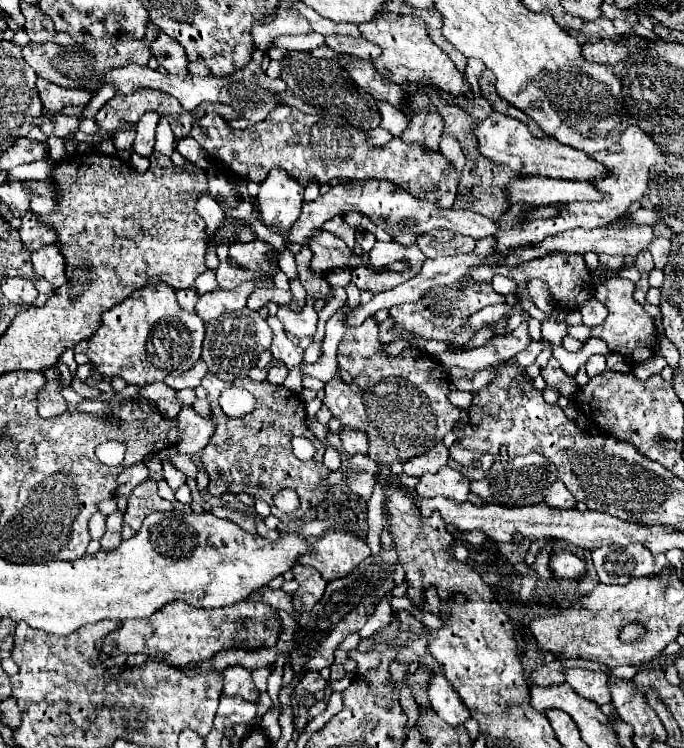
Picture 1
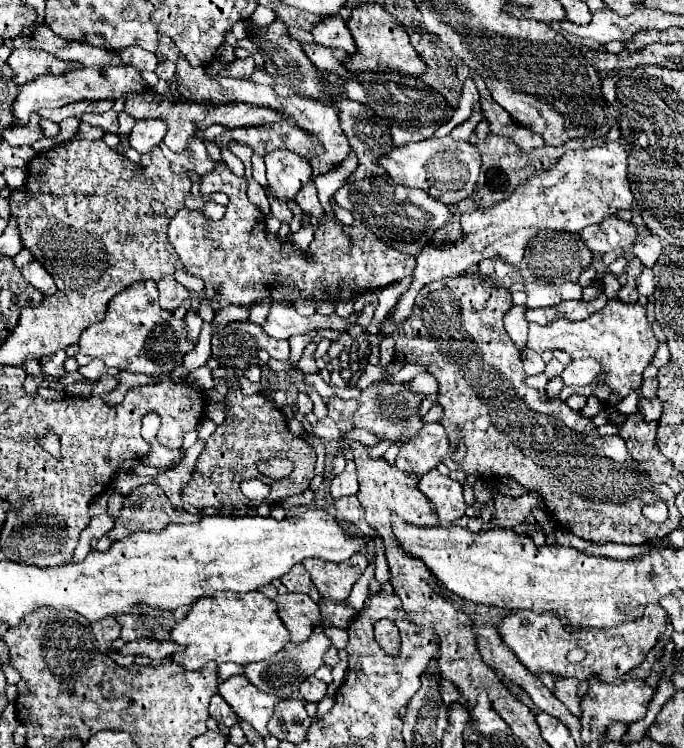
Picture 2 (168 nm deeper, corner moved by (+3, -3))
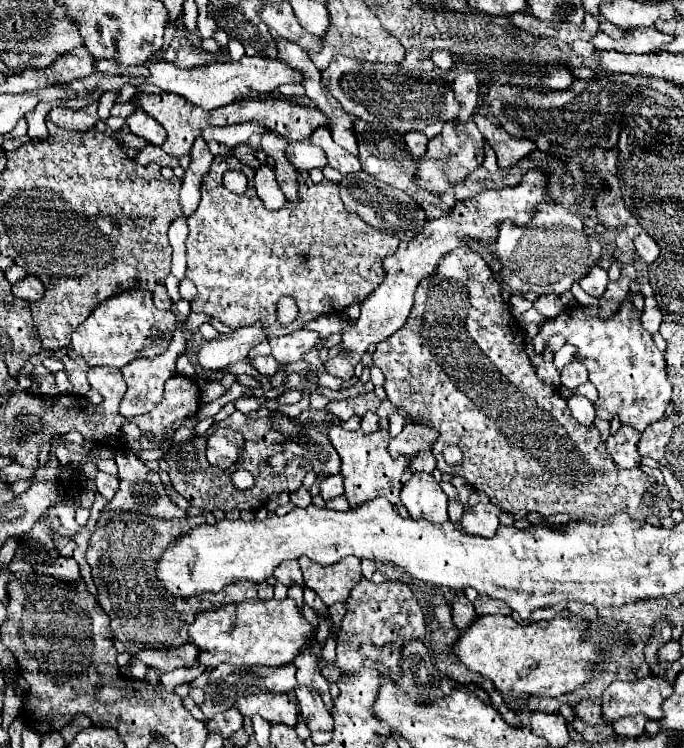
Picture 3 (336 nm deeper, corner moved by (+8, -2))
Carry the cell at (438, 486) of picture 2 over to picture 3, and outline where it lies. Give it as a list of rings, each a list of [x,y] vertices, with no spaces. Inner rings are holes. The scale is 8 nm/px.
[[[413,473],[401,489],[401,501],[411,519],[425,519],[437,525],[449,521],[447,495],[429,473]]]

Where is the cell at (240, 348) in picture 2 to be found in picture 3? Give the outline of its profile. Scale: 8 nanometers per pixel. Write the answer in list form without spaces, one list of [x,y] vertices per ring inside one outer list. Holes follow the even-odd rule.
[[[299,329],[289,335],[269,339],[269,345],[273,349],[273,357],[279,363],[295,363],[301,361],[305,353],[309,353],[313,347],[319,345],[319,333]]]

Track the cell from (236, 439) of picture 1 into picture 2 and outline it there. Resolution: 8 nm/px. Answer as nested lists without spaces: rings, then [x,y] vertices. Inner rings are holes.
[[[218,368],[214,370],[214,378],[234,380],[234,387],[222,401],[226,408],[226,420],[214,430],[214,434],[208,438],[204,446],[204,452],[198,456],[192,480],[182,488],[182,500],[198,508],[246,504],[248,500],[240,492],[240,482],[246,478],[260,478],[254,462],[262,458],[268,460],[268,456],[290,458],[294,464],[294,472],[280,482],[274,482],[272,478],[266,476],[262,478],[262,482],[270,486],[270,496],[266,498],[266,502],[278,504],[282,498],[288,498],[292,494],[302,494],[310,486],[310,480],[314,478],[314,464],[316,464],[314,448],[288,432],[284,414],[272,406],[270,398],[266,398],[261,393],[242,396],[238,378],[230,370]]]

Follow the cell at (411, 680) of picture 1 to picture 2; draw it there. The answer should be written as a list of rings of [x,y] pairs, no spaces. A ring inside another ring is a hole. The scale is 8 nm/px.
[[[442,680],[442,700],[444,700],[446,706],[450,706],[450,704],[460,700],[460,692],[450,680]]]

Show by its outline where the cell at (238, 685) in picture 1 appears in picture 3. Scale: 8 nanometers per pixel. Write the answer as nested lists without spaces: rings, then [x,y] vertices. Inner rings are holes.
[[[243,695],[235,701],[235,709],[243,717],[253,717],[261,715],[265,721],[271,723],[285,723],[285,725],[295,725],[297,723],[297,705],[289,699],[289,695]]]

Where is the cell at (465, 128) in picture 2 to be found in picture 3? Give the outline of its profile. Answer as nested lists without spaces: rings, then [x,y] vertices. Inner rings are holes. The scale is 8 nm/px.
[[[459,73],[453,79],[451,89],[455,93],[455,99],[459,99],[457,103],[461,105],[461,111],[451,123],[463,123],[473,117],[473,109],[477,107],[477,87],[479,87],[479,79],[475,73]]]

